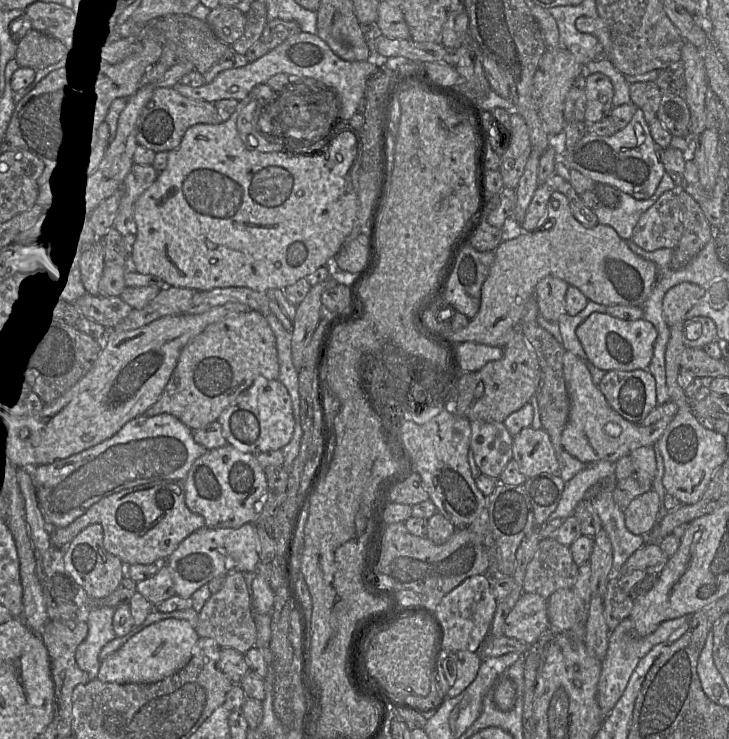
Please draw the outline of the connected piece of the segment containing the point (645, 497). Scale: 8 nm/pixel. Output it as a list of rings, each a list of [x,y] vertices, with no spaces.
[[[653,489],[634,498],[624,510],[627,529],[635,535],[648,535],[660,520],[659,509],[659,495]]]

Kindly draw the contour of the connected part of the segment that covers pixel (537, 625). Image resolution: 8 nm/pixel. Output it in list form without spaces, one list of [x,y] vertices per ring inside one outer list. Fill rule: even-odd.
[[[523,593],[505,619],[504,635],[531,645],[549,628],[547,599]]]

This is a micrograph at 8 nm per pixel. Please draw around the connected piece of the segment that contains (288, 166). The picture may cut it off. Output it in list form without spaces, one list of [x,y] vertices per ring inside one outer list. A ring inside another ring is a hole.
[[[290,76],[289,79],[293,83],[287,84],[284,87],[284,89],[282,89],[281,92],[279,92],[276,95],[274,99],[273,99],[274,97],[273,94],[271,95],[270,98],[264,98],[264,99],[267,99],[268,102],[262,108],[260,113],[260,120],[259,120],[259,123],[263,126],[263,129],[261,129],[260,132],[263,132],[262,134],[268,138],[268,140],[266,141],[270,141],[269,145],[270,146],[283,145],[284,151],[262,152],[255,149],[249,149],[243,143],[238,133],[237,119],[241,109],[243,109],[246,105],[248,105],[248,103],[251,103],[252,101],[256,100],[254,97],[251,97],[250,94],[245,99],[238,102],[238,105],[236,106],[234,112],[232,113],[232,115],[229,117],[228,120],[221,122],[219,124],[196,124],[187,129],[179,146],[168,152],[168,163],[166,168],[158,173],[158,176],[156,180],[153,182],[153,184],[148,189],[146,189],[134,203],[134,220],[136,222],[137,232],[135,235],[136,240],[132,246],[132,251],[129,254],[129,267],[131,269],[141,274],[149,274],[149,275],[156,276],[160,278],[165,283],[166,286],[189,288],[199,292],[210,291],[214,288],[228,288],[228,287],[246,287],[259,292],[267,292],[270,289],[284,290],[286,287],[296,283],[298,280],[305,278],[308,275],[314,273],[318,268],[325,265],[331,265],[331,263],[335,259],[338,252],[344,246],[344,241],[346,240],[346,237],[352,231],[355,223],[356,215],[358,212],[358,170],[359,170],[359,156],[361,153],[361,138],[360,138],[359,131],[354,129],[348,123],[344,123],[340,127],[337,135],[332,140],[332,142],[330,143],[330,145],[328,146],[325,152],[318,155],[305,155],[315,151],[324,141],[331,124],[337,118],[336,101],[328,102],[327,99],[321,98],[321,95],[323,95],[324,92],[329,92],[329,90],[326,88],[327,86],[324,85],[323,83],[319,83],[313,79],[301,78],[296,76]]]

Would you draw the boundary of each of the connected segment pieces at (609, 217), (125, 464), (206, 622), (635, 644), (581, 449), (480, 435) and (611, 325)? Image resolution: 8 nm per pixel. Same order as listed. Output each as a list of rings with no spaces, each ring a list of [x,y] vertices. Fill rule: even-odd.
[[[665,172],[654,194],[644,200],[638,200],[625,192],[619,192],[619,202],[616,207],[607,207],[600,203],[591,208],[596,214],[598,223],[608,225],[624,240],[632,237],[633,229],[640,216],[651,207],[665,191],[680,188]]]
[[[171,414],[138,416],[114,436],[68,458],[30,471],[30,485],[48,527],[65,528],[102,498],[126,488],[160,482],[185,481],[200,456],[208,449],[195,442],[193,430]]]
[[[242,572],[225,577],[222,588],[211,595],[199,612],[195,629],[199,637],[211,638],[221,648],[232,648],[242,654],[255,646],[257,627],[253,618],[252,598]]]
[[[684,615],[662,622],[651,634],[640,637],[633,621],[628,617],[614,630],[610,630],[609,644],[605,658],[601,661],[601,673],[597,684],[597,700],[606,717],[623,694],[627,683],[639,661],[657,644],[666,642],[670,635],[682,625],[689,623],[691,615]]]
[[[569,351],[563,355],[563,375],[570,399],[570,413],[561,442],[566,452],[585,464],[599,461],[616,463],[638,447],[655,445],[673,419],[663,418],[651,426],[641,426],[624,419],[611,408],[594,384],[583,360]]]
[[[470,421],[470,450],[475,463],[483,475],[498,480],[507,464],[513,458],[514,436],[503,422],[489,423]]]
[[[599,312],[591,313],[576,329],[576,336],[588,360],[604,371],[647,369],[653,357],[657,335],[656,328],[647,320],[626,321]]]

